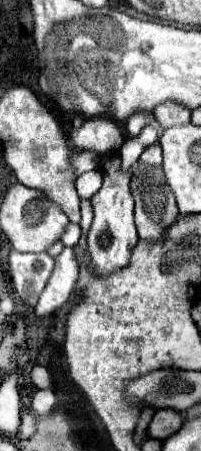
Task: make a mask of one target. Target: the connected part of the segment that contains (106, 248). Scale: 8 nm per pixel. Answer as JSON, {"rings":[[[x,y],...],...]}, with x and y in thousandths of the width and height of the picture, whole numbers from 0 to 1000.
{"rings":[[[572,341],[502,346],[493,377],[512,386],[502,421],[453,439],[463,492],[433,514],[443,572],[483,612],[542,608],[642,585],[652,554],[682,541],[682,510],[662,497],[662,435],[652,435],[652,377],[602,377],[602,350]]]}

